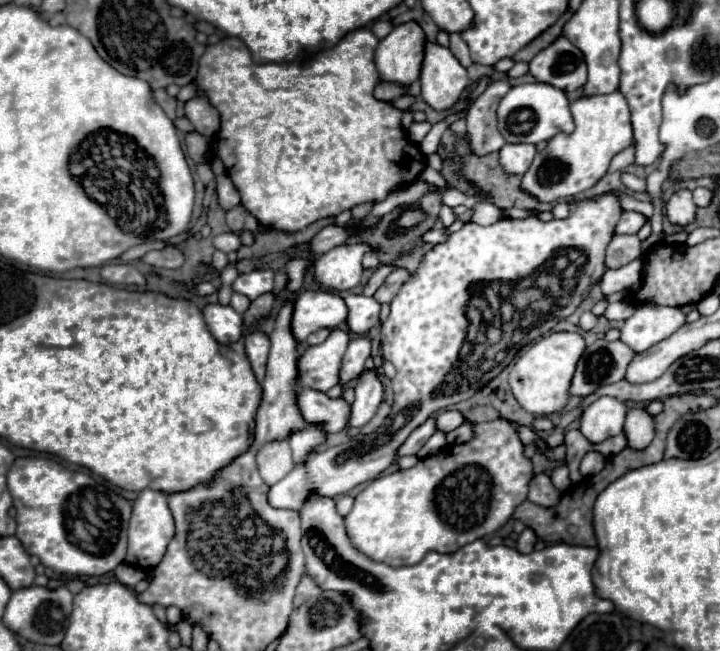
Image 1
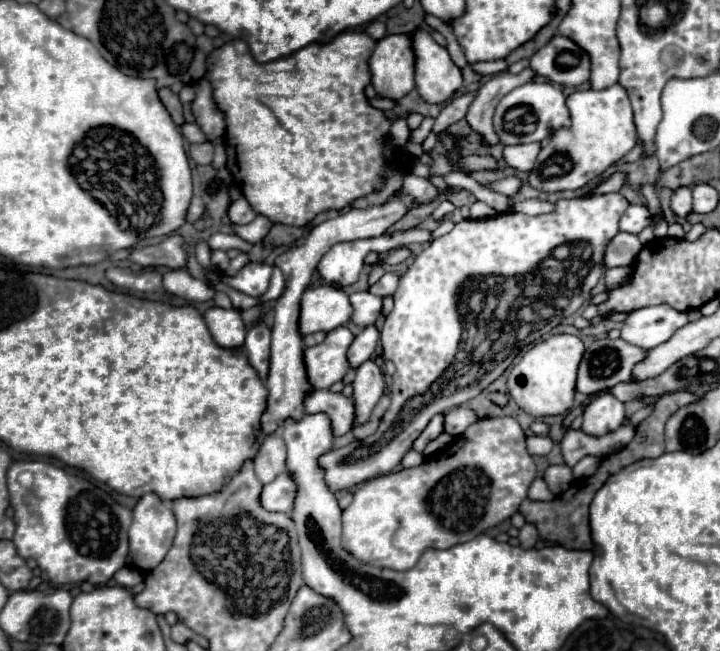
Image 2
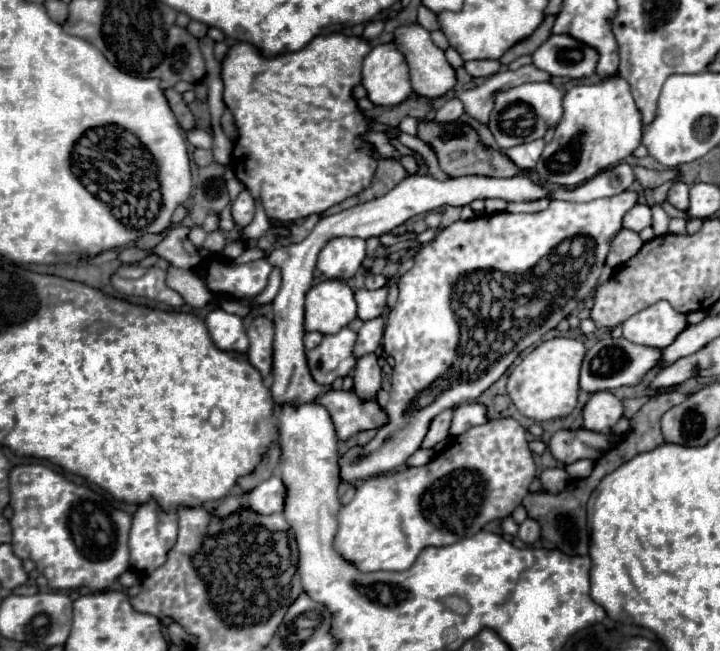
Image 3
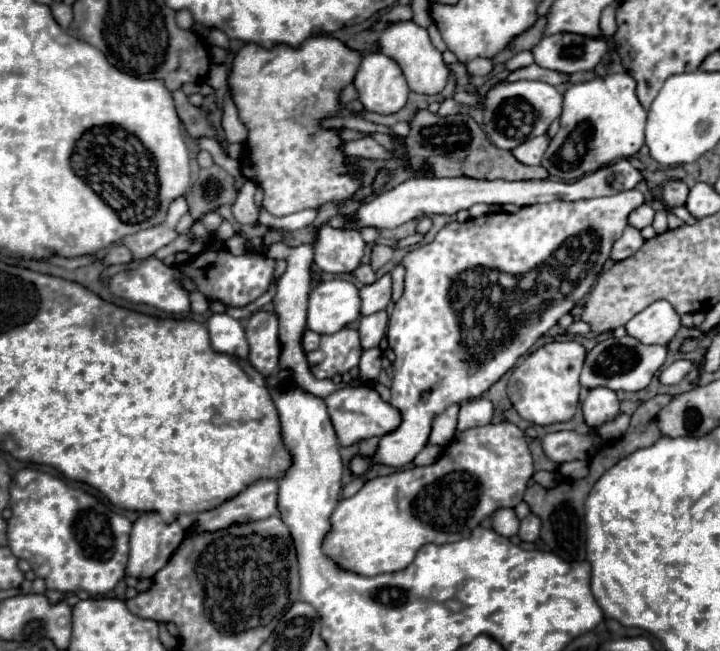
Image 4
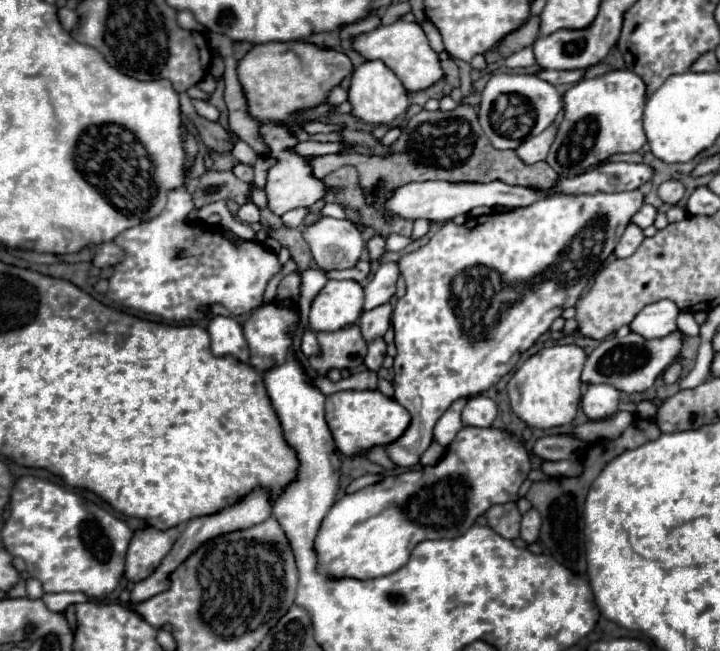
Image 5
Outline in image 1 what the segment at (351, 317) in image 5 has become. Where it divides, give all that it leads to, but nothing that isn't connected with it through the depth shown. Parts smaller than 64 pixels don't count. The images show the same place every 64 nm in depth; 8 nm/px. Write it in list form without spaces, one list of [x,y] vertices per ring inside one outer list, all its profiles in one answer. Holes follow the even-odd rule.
[[[306,290],[294,302],[292,334],[298,342],[306,342],[310,334],[320,328],[334,328],[346,320],[344,300],[326,290]]]

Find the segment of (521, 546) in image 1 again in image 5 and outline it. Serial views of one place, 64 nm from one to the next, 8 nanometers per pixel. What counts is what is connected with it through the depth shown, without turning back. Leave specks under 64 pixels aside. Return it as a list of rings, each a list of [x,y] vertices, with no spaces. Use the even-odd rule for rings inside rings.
[[[530,508],[524,518],[522,518],[522,528],[520,528],[520,538],[524,542],[536,542],[538,540],[538,532],[540,532],[540,514]]]

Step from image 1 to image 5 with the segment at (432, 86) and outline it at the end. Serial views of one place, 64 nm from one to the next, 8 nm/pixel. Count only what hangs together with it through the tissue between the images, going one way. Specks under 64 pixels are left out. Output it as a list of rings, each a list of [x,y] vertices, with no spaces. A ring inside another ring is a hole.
[[[396,20],[394,24],[378,26],[372,32],[358,34],[354,38],[354,50],[358,50],[366,60],[378,58],[378,60],[386,62],[386,66],[390,66],[398,74],[398,78],[402,78],[402,84],[410,92],[428,90],[428,88],[432,88],[434,84],[438,84],[444,78],[444,72],[442,72],[442,66],[440,66],[440,58],[430,48],[422,26],[416,24],[416,22]]]

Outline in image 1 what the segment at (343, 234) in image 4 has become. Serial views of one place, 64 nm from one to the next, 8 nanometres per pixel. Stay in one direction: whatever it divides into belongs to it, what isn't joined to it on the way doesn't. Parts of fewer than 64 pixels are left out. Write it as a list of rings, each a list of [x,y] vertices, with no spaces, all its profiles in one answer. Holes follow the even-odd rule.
[[[442,226],[442,228],[430,230],[430,232],[424,236],[424,242],[428,242],[428,244],[442,244],[442,242],[448,240],[448,236],[450,236],[450,232]],[[366,244],[354,246],[336,246],[330,252],[322,254],[314,264],[314,280],[324,290],[344,292],[358,286],[362,276],[362,256],[364,252],[372,250]]]

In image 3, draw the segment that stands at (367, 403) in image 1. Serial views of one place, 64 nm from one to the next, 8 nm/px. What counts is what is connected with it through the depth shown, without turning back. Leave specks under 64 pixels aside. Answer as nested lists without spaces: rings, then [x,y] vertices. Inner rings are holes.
[[[376,354],[360,358],[354,368],[354,392],[360,400],[376,400],[382,388],[382,370]]]

